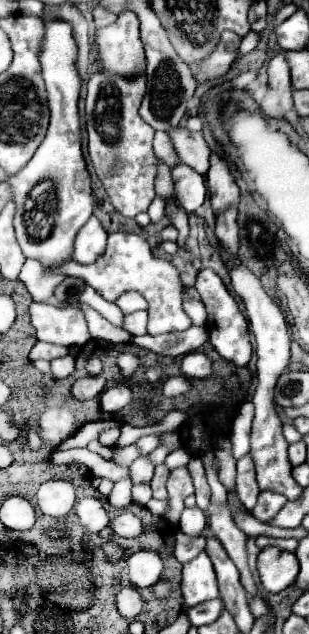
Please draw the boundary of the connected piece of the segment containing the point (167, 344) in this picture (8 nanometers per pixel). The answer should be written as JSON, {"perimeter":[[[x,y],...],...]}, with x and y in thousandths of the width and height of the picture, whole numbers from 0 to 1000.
{"perimeter":[[[615,514],[595,524],[550,524],[518,530],[440,530],[427,539],[472,552],[531,562],[595,562],[608,555],[641,552],[673,536],[673,521],[660,514]]]}

